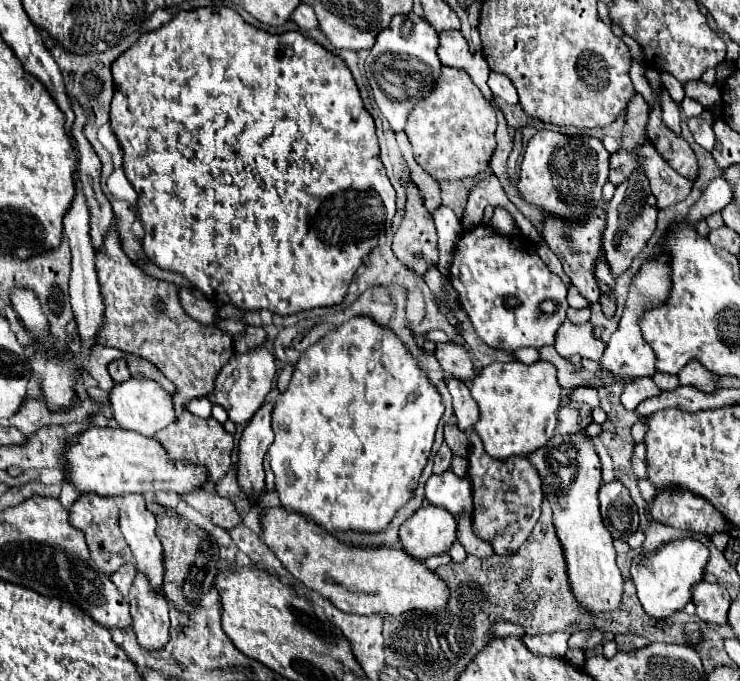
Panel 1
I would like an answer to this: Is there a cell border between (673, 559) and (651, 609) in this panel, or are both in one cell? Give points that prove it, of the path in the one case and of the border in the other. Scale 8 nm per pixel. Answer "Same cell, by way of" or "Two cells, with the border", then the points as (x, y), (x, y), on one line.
Same cell, by way of (670, 575)

